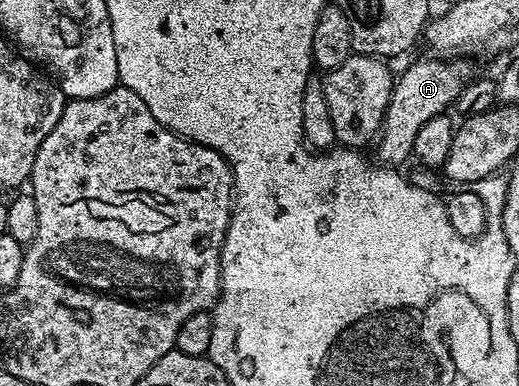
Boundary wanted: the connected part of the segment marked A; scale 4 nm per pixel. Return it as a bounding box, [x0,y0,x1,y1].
[376,60,464,168]

